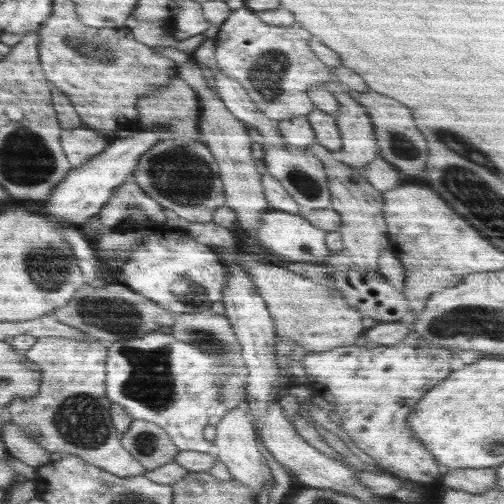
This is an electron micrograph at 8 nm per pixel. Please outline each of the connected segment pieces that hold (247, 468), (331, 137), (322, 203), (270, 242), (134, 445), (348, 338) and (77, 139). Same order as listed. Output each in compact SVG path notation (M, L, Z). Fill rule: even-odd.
M234 407L229 411L221 411L221 420L215 425L216 436L213 440L216 457L220 459L230 471L234 479L249 486L255 496L259 494L265 482L272 480L270 467L266 458L258 451L258 442L254 433L253 423L242 407Z
M313 107L312 112L307 114L306 118L314 129L317 142L334 155L339 155L342 141L339 128L337 127L336 115L328 114L319 108Z
M265 147L264 164L266 172L275 176L284 190L304 208L304 212L314 209L326 209L331 206L331 194L328 190L326 173L323 164L313 154L292 154L287 147Z
M272 209L261 214L261 223L257 226L260 243L269 248L274 255L294 263L322 263L330 255L326 246L327 232L313 225L303 214L294 214Z
M133 420L121 443L145 469L169 463L179 452L161 426L146 420Z
M237 250L236 258L238 265L246 269L250 275L254 287L258 289L258 295L264 299L266 308L269 310L271 318L276 318L276 334L284 336L288 340L294 340L298 346L314 352L326 352L338 346L349 346L362 335L361 325L362 314L352 308L340 295L340 292L333 288L324 288L322 284L304 278L302 275L294 274L289 269L281 266L272 266L266 262L260 262L258 257L244 254ZM302 334L306 336L302 342ZM310 336L310 342L308 342ZM312 336L316 336L326 342L312 342Z
M80 126L60 133L60 144L73 168L86 164L93 156L100 154L107 146L109 137L102 132Z

